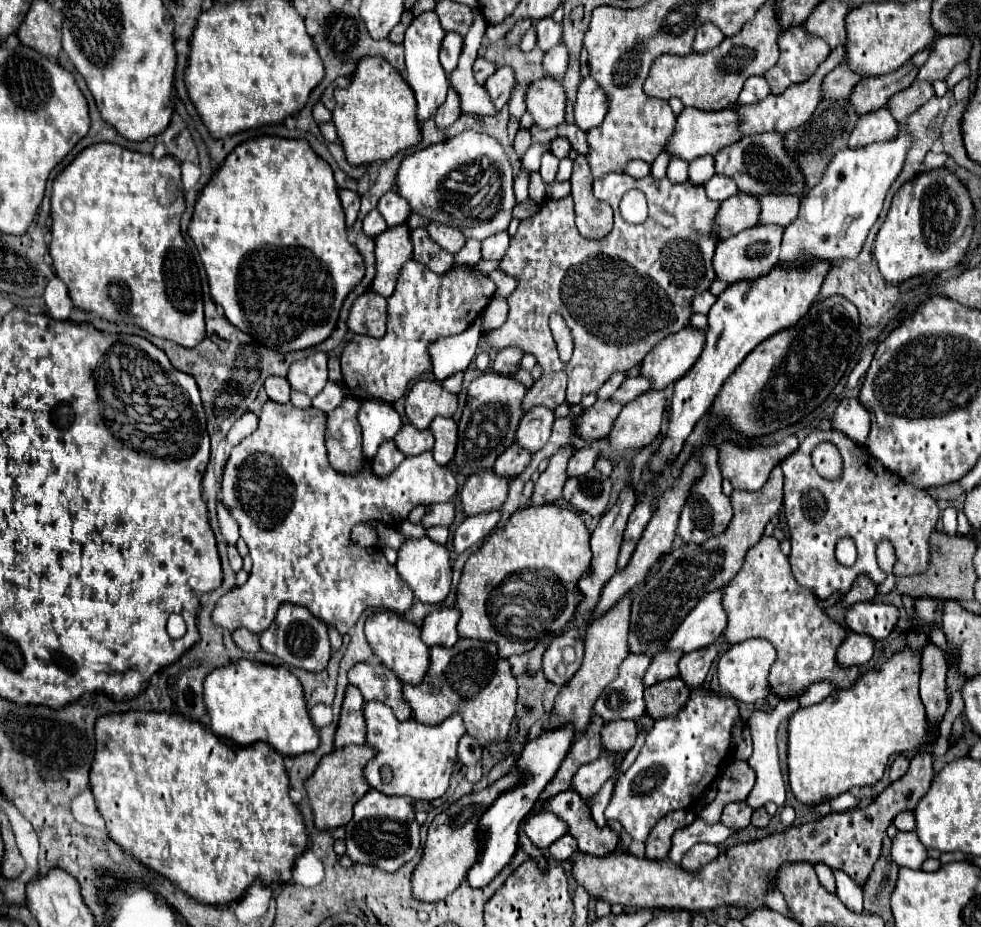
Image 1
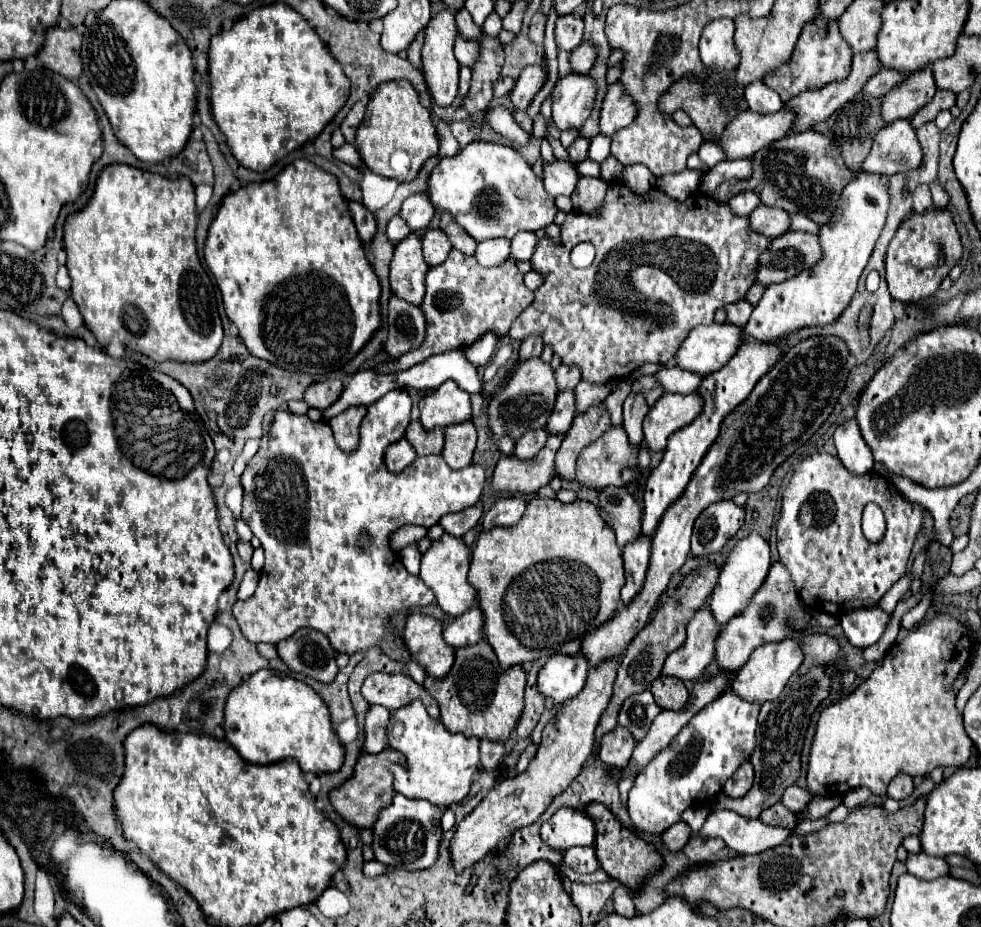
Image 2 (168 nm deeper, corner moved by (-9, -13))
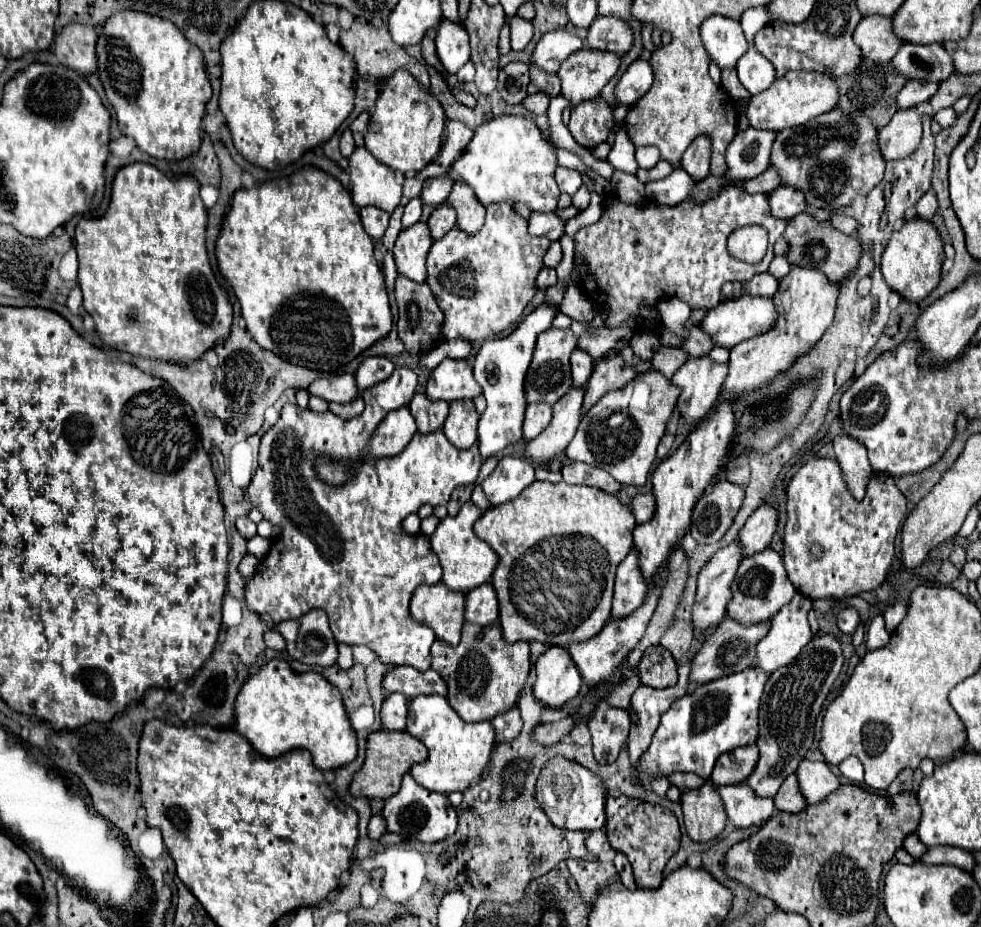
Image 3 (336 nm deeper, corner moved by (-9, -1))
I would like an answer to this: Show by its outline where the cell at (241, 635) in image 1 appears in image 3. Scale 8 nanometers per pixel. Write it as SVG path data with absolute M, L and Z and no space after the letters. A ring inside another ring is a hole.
M269 628L265 632L265 644L269 648L273 648L273 650L285 650L285 640L283 640L283 636L275 628Z

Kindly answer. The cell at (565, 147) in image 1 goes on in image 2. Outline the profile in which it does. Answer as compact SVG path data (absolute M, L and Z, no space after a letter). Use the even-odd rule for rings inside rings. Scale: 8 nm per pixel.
M579 136L567 150L569 150L569 156L573 162L577 162L577 164L583 162L587 158L587 152L589 152L589 138Z

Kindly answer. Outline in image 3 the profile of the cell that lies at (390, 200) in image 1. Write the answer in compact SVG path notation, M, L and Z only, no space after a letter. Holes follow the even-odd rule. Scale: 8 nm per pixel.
M447 176L429 178L429 180L425 180L419 198L421 198L423 204L439 206L439 204L443 204L443 202L447 200L447 196L449 196L449 192L451 192L451 186L453 186L453 182L451 182Z

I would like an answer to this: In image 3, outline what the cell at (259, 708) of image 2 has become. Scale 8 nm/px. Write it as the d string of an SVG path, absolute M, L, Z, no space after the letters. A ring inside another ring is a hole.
M273 658L243 682L243 688L235 698L235 726L257 752L263 752L263 756L281 756L291 748L305 748L311 752L313 764L319 770L335 770L357 756L355 732L349 724L343 702L339 700L339 692L335 692L335 688L331 688L331 684L327 684L317 672L293 672L281 658Z

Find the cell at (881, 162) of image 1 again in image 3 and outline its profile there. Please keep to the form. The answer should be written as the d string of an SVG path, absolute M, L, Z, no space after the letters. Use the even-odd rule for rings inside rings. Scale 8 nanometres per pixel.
M793 266L791 272L779 280L779 288L771 296L771 302L777 312L775 324L765 334L743 340L731 348L729 374L725 378L723 390L737 400L747 390L765 384L777 372L789 368L791 360L795 360L799 354L805 354L831 326L841 286L841 282L827 280L827 276L815 268Z

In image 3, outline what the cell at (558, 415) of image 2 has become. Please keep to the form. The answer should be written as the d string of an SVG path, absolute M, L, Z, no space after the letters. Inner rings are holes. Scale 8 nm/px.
M575 350L571 354L571 378L573 378L573 388L581 388L587 384L589 376L593 372L593 358L587 356L587 352Z

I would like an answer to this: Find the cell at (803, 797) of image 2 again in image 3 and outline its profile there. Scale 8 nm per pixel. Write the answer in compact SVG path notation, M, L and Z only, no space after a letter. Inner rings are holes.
M803 760L795 772L799 782L799 792L805 798L807 806L815 806L823 802L831 792L835 792L841 784L837 776L825 762L809 762Z

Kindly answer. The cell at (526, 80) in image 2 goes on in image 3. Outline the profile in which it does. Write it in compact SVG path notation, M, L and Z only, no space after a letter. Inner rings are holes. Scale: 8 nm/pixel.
M565 28L553 30L539 40L537 48L531 54L531 62L549 74L555 74L561 62L579 48L583 48L583 42L573 32Z

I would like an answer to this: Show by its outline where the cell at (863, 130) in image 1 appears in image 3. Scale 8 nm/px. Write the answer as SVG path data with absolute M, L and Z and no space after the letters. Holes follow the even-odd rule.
M915 108L897 110L891 122L879 132L879 150L883 160L901 160L911 156L921 142L921 116Z

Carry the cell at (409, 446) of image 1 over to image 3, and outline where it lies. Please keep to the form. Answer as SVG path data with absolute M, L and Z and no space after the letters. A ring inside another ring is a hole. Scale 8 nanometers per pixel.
M415 394L409 404L409 412L413 414L417 430L421 434L431 434L431 432L437 432L443 428L441 410L443 410L443 420L447 420L449 404L447 402L431 402L431 400L427 400L425 394Z

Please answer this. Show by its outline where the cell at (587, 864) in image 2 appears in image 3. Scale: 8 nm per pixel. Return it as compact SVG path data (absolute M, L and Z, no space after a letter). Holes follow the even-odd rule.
M603 828L591 832L591 834L587 836L587 840L585 840L585 846L587 846L587 850L589 850L591 854L595 854L595 856L601 856L603 852L607 852L607 850L611 848L611 846L607 844L607 836L605 836L605 830L603 830Z

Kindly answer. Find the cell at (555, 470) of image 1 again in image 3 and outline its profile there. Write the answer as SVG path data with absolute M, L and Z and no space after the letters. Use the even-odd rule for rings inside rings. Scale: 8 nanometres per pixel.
M621 354L611 356L605 362L599 362L593 368L593 374L585 386L585 400L581 406L581 414L585 414L593 404L597 404L597 400L607 392L623 388L629 380L633 380L633 376L635 372L625 366Z

